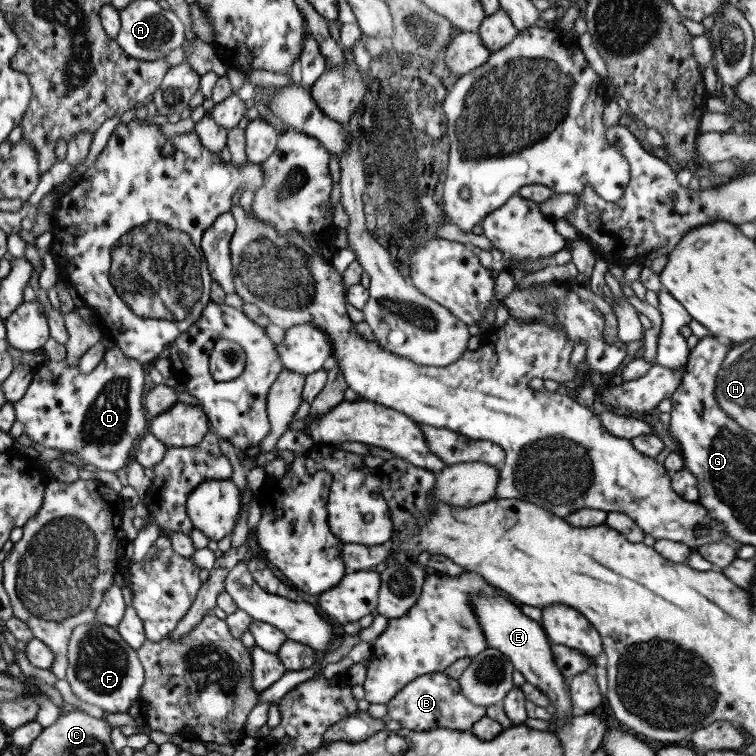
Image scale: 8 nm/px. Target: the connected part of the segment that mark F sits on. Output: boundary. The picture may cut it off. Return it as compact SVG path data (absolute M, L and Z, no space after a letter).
M95 619L78 624L71 631L66 647L67 668L64 680L77 699L113 713L126 712L138 703L144 672L136 651L119 636L116 629Z

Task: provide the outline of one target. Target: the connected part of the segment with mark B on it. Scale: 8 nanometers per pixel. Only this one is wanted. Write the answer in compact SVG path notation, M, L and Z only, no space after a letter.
M433 672L414 678L398 694L386 703L385 717L399 722L400 728L415 731L427 731L435 728L469 731L477 718L483 717L486 707L476 707L459 693L459 682L442 672Z

